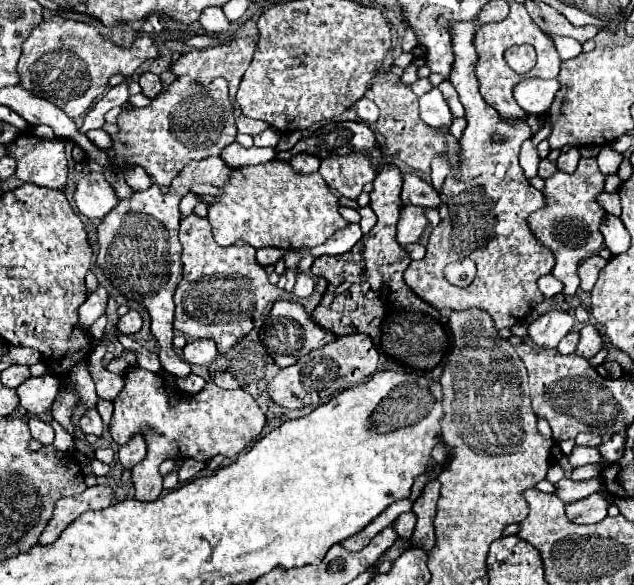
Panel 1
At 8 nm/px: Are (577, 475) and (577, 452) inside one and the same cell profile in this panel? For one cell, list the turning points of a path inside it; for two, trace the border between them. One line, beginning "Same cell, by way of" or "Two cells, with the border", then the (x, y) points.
Two cells, with the border (575, 468), (583, 467), (587, 464), (600, 464), (601, 466), (603, 466)

